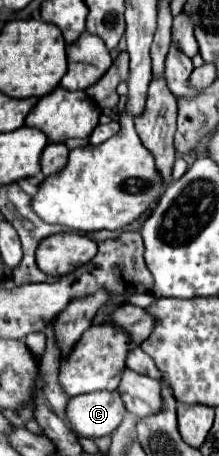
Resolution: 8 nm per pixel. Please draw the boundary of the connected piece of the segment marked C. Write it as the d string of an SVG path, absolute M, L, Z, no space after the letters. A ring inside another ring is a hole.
M96 391L72 397L68 403L68 417L72 429L84 437L110 435L122 421L126 407L120 391Z

